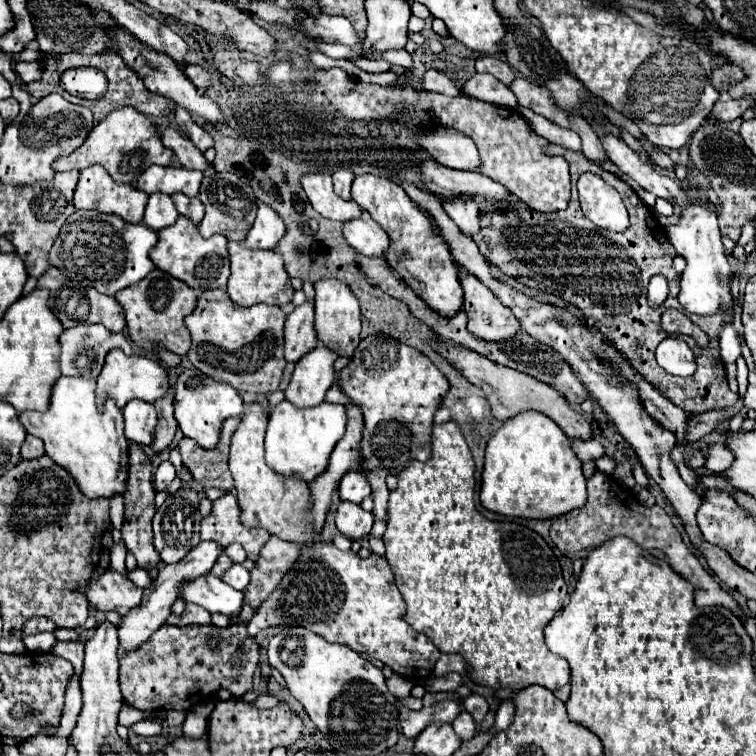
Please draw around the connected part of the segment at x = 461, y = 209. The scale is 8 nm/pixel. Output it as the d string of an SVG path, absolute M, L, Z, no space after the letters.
M472 197L444 199L442 207L450 215L450 219L462 229L462 233L466 233L466 235L476 233L476 229L478 229L478 205Z

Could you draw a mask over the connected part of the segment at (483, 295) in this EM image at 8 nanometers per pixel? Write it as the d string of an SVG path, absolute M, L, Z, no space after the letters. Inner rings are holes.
M460 271L460 283L464 289L464 311L468 315L468 331L480 339L496 341L510 339L520 331L520 323L514 313L498 301L498 297L480 283L472 273Z

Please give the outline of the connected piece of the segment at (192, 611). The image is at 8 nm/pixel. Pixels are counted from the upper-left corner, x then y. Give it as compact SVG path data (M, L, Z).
M186 603L186 609L182 615L168 615L166 619L166 625L192 625L192 623L198 623L198 625L210 625L210 613L206 609L202 609L200 605L192 605L192 603Z

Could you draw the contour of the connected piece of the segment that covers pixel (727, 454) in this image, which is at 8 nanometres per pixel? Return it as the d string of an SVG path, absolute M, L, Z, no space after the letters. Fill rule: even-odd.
M709 444L709 456L706 461L706 468L714 473L722 473L734 460L733 453L726 446L719 446L715 453L715 444Z

